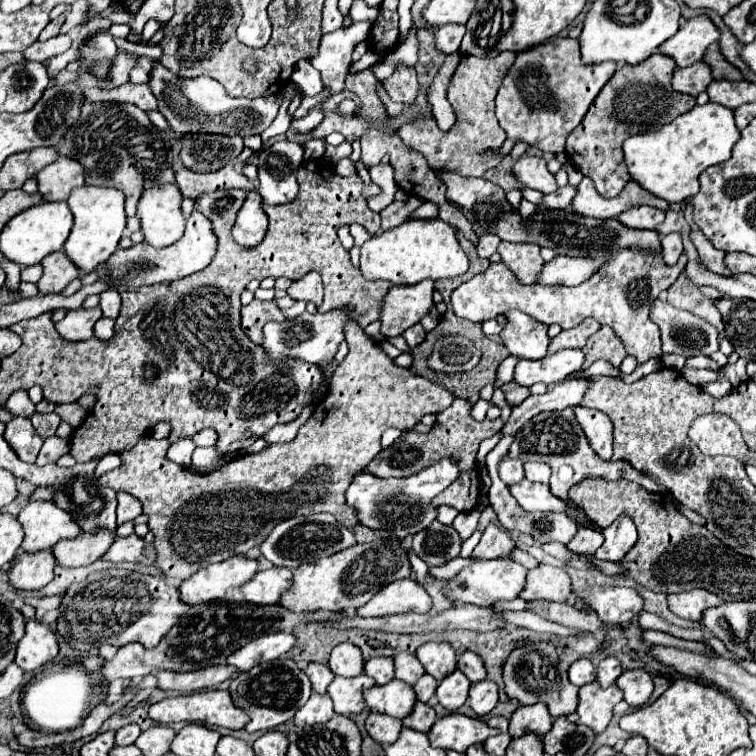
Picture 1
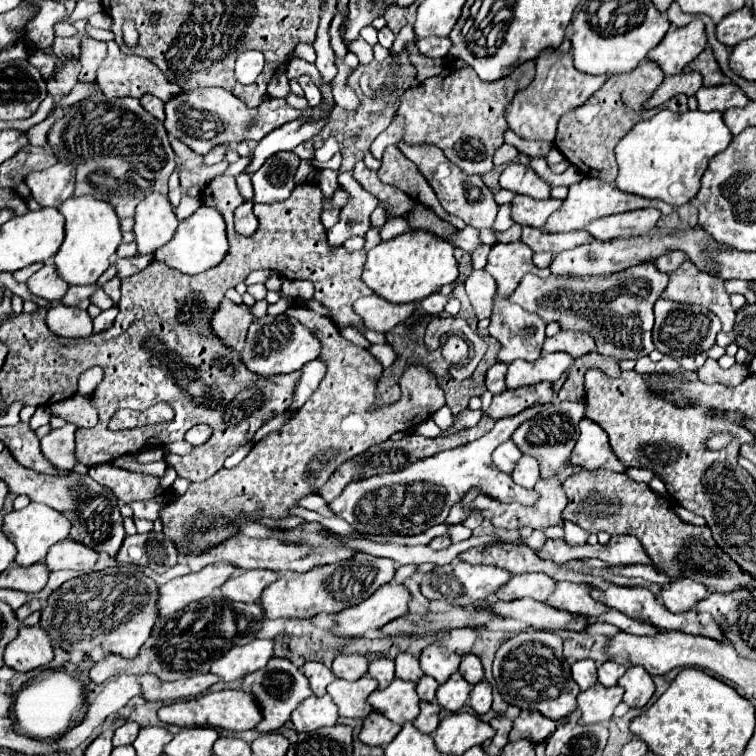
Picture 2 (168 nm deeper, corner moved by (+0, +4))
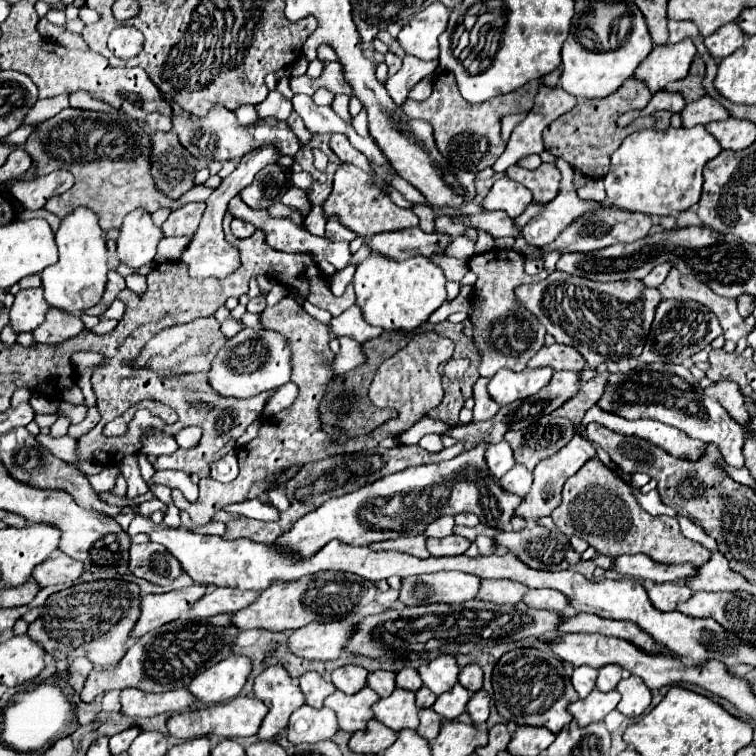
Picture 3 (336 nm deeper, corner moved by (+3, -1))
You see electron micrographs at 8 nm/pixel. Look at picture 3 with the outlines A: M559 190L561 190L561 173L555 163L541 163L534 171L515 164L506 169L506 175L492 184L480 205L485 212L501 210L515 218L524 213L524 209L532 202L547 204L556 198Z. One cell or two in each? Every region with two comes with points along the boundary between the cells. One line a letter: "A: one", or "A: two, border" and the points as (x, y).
A: two, border (505, 175), (523, 184), (531, 193), (533, 201)

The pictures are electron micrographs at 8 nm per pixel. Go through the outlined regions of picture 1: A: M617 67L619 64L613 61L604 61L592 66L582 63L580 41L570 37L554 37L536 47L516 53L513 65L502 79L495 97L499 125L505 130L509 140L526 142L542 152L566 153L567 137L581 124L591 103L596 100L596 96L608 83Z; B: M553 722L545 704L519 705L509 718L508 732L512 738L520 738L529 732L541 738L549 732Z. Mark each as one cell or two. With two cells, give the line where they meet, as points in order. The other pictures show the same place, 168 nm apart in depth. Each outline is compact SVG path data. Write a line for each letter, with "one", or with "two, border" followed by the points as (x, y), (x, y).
A: one
B: one

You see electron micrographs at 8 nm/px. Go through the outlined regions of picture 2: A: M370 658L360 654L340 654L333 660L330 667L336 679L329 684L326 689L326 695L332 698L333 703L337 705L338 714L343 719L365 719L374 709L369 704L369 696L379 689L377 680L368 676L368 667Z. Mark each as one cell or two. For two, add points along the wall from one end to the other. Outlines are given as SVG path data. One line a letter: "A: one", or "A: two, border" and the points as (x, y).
A: two, border (367, 675), (365, 674), (352, 681), (341, 677), (336, 678)

